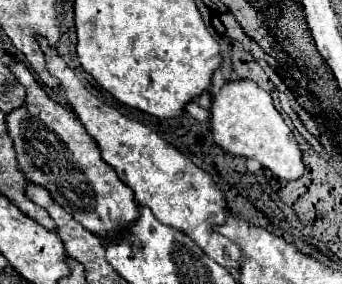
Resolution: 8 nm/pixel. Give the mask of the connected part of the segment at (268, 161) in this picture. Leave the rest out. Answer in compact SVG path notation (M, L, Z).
M230 81L222 87L222 91L214 97L210 107L212 119L210 129L214 133L216 143L232 153L246 159L260 161L262 167L272 171L278 179L298 179L304 175L302 151L292 129L284 123L282 115L276 111L272 97L262 91L254 81Z

